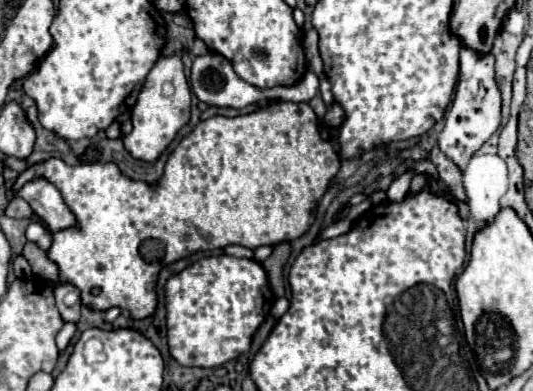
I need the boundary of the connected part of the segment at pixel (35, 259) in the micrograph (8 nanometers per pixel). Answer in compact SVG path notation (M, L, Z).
M27 243L23 247L23 257L31 263L33 267L33 273L45 281L51 281L51 283L57 283L59 279L59 271L57 271L57 265L55 263L49 263L47 259L47 253L37 247L35 243Z

